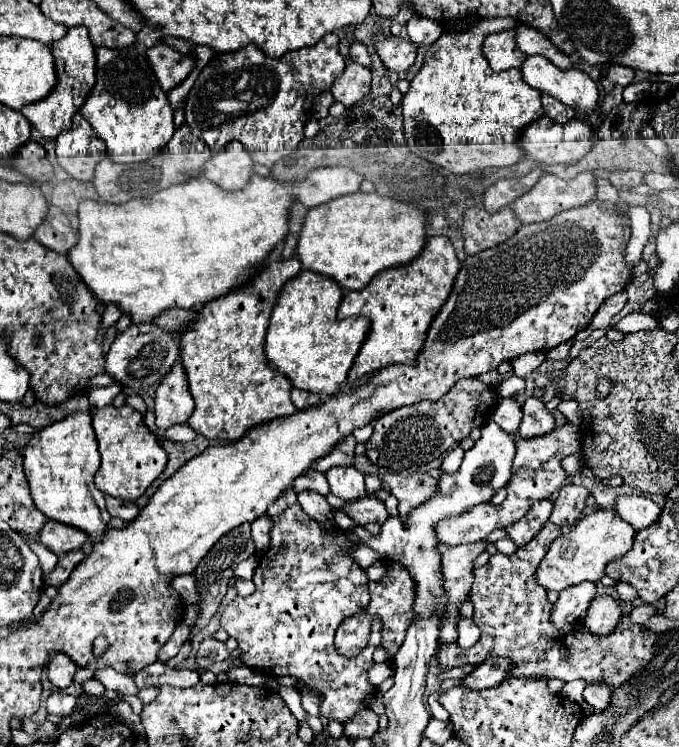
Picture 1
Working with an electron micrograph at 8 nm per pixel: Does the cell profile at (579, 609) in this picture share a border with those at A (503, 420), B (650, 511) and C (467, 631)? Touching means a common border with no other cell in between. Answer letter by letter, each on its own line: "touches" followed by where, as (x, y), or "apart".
A: apart
B: apart
C: apart

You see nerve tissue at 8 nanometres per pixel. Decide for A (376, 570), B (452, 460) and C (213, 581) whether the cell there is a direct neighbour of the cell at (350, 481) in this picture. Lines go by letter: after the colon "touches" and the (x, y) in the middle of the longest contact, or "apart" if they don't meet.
A: apart
B: apart
C: apart

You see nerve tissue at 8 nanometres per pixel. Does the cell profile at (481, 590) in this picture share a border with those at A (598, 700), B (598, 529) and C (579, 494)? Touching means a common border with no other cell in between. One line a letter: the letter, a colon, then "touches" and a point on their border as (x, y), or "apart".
A: touches (601, 679)
B: touches (550, 545)
C: touches (554, 524)

